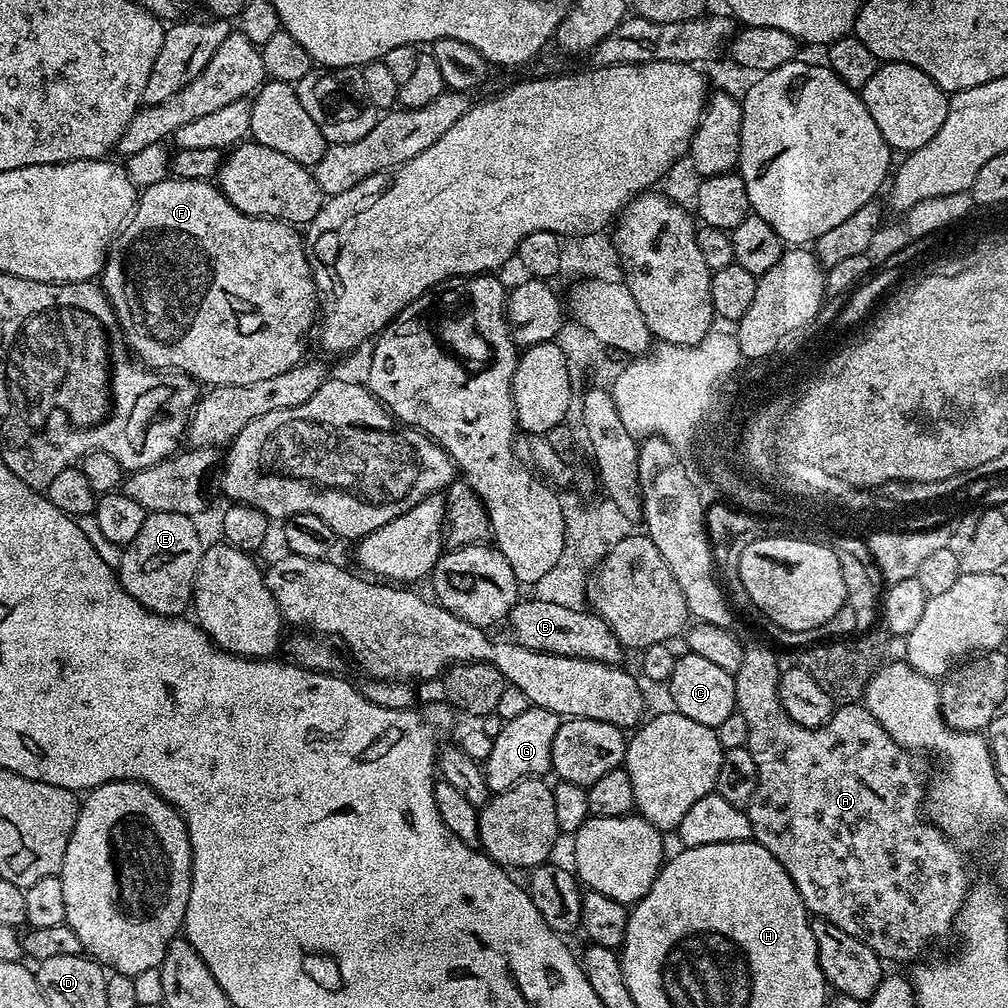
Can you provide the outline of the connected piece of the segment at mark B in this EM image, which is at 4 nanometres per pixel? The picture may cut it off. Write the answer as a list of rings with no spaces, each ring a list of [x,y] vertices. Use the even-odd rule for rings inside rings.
[[[519,601],[509,612],[506,624],[512,627],[511,639],[515,643],[535,652],[615,665],[619,665],[626,655],[623,644],[618,642],[605,620],[584,608],[570,609],[551,602]]]

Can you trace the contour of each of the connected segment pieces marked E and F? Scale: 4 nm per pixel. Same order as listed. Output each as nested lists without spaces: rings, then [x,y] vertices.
[[[149,512],[142,522],[142,530],[134,542],[123,545],[120,553],[118,575],[120,584],[146,610],[159,616],[180,616],[189,611],[192,593],[196,582],[196,575],[204,557],[205,541],[200,541],[200,532],[196,529],[197,521],[190,516],[174,514],[173,512]]]
[[[169,178],[162,182],[154,182],[149,188],[143,189],[139,193],[130,219],[120,229],[108,249],[104,270],[98,280],[112,304],[112,309],[116,311],[123,343],[126,342],[132,347],[133,354],[140,359],[137,361],[157,370],[184,372],[204,386],[250,386],[250,382],[263,382],[266,378],[274,378],[274,374],[286,374],[286,370],[305,359],[304,343],[308,340],[308,331],[311,328],[313,331],[318,320],[316,288],[312,285],[314,268],[301,233],[283,220],[269,220],[267,216],[247,216],[224,197],[215,183],[206,180]]]

